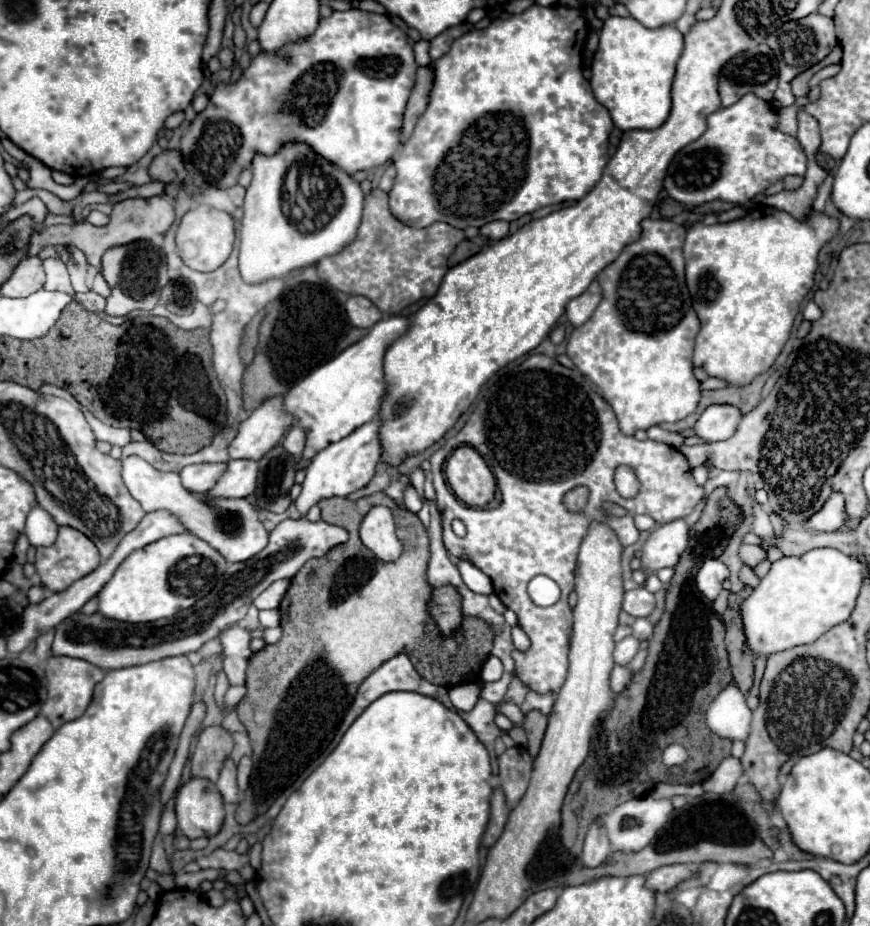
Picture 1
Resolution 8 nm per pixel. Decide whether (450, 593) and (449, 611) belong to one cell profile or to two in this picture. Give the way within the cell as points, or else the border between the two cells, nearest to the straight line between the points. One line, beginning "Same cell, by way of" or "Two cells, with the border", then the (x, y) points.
Same cell, by way of (450, 602)

